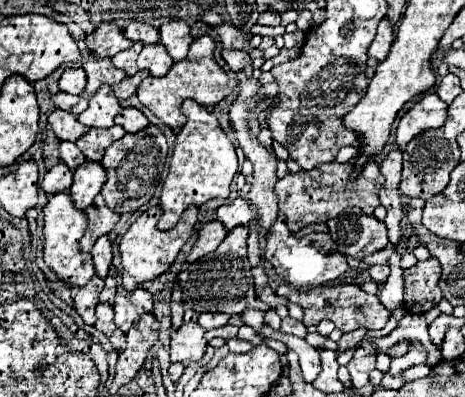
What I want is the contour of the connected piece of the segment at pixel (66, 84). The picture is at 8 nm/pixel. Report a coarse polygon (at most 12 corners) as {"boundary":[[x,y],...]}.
{"boundary":[[68,68],[60,78],[60,90],[80,94],[86,86],[82,68]]}

